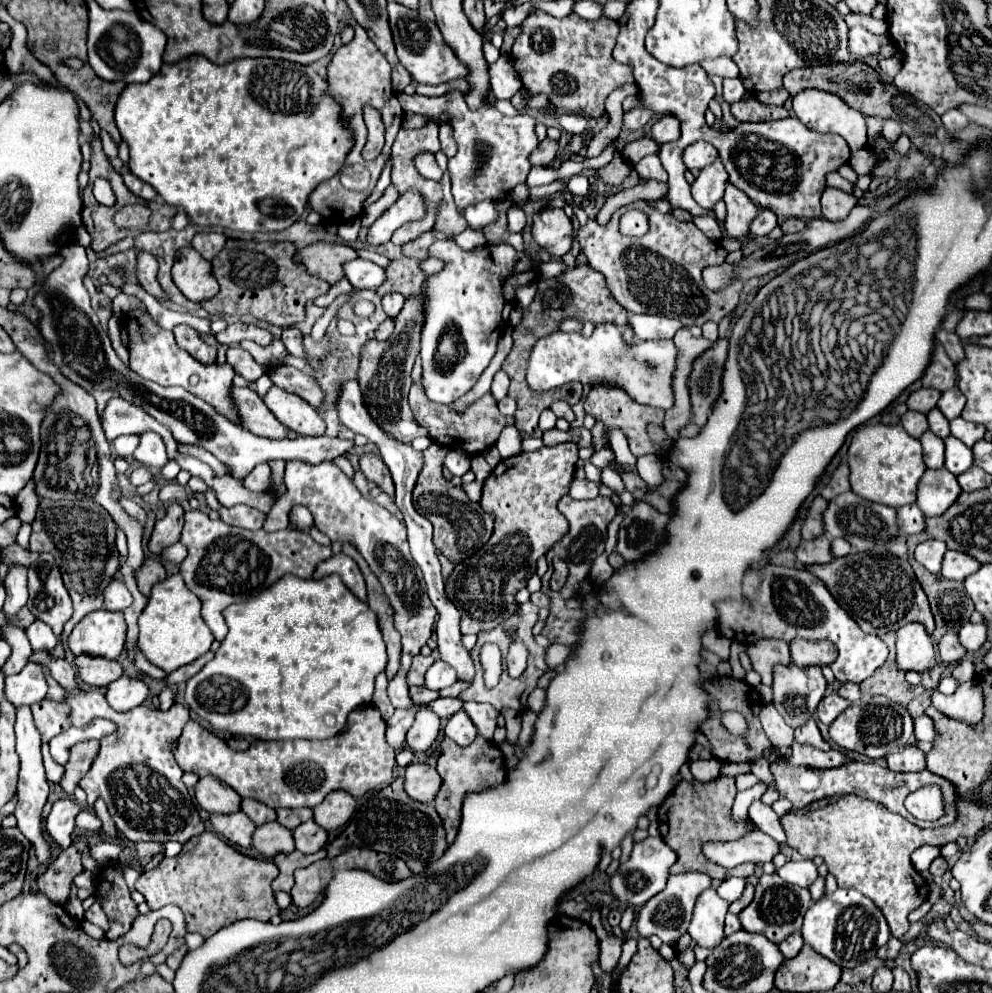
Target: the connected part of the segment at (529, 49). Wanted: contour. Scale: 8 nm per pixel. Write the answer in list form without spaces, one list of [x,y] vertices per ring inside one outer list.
[[[540,9],[532,11],[524,23],[520,25],[522,31],[514,41],[514,49],[512,49],[512,63],[514,69],[518,71],[520,79],[522,79],[522,89],[528,93],[546,93],[548,99],[552,101],[552,105],[556,109],[562,109],[566,113],[580,113],[584,117],[602,117],[604,115],[604,99],[608,97],[610,91],[622,87],[624,83],[634,83],[632,77],[632,69],[628,65],[618,63],[612,57],[612,49],[618,37],[618,23],[606,17],[600,17],[598,21],[586,21],[582,17],[578,17],[576,13],[566,15],[562,19],[556,19],[548,13],[546,19],[540,17],[538,13],[544,13]]]

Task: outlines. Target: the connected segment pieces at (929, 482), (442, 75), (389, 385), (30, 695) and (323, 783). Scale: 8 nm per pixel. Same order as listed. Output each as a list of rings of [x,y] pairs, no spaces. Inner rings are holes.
[[[926,469],[918,483],[918,507],[926,517],[946,513],[962,493],[956,477],[948,469]]]
[[[390,1],[386,9],[388,9],[388,17],[390,17],[390,29],[394,35],[396,55],[416,83],[440,85],[440,83],[454,81],[454,79],[460,79],[466,75],[466,67],[456,59],[452,49],[448,49],[436,23],[422,21],[422,17],[416,11],[410,11],[408,7],[394,3],[394,1]]]
[[[408,299],[396,319],[394,333],[386,341],[370,339],[364,343],[364,349],[360,353],[360,369],[358,369],[358,383],[364,393],[364,403],[370,413],[370,417],[380,425],[390,437],[396,437],[404,443],[412,443],[414,437],[426,435],[428,431],[416,423],[412,417],[412,411],[408,407],[408,389],[412,385],[410,371],[416,359],[416,353],[420,351],[420,329],[424,323],[422,305],[418,299]]]
[[[28,663],[20,673],[6,677],[4,695],[14,705],[34,705],[40,703],[46,695],[46,681],[44,681],[44,669],[36,663]]]
[[[374,705],[358,707],[350,715],[350,721],[346,725],[344,733],[338,733],[332,739],[326,741],[254,741],[250,749],[246,751],[232,751],[222,739],[218,739],[214,733],[206,731],[200,723],[188,721],[182,737],[178,739],[178,747],[174,751],[176,763],[184,773],[194,773],[198,777],[212,775],[226,785],[230,785],[240,797],[252,797],[264,801],[268,807],[316,807],[322,803],[322,799],[336,789],[348,791],[352,797],[362,797],[366,791],[376,789],[382,783],[392,781],[392,771],[396,767],[396,751],[388,745],[384,733],[386,723],[380,715],[380,711]]]

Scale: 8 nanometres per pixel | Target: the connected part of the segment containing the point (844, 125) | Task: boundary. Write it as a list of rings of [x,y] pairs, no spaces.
[[[804,89],[798,95],[792,97],[794,101],[794,113],[798,119],[812,131],[818,133],[836,133],[844,137],[850,145],[852,151],[858,151],[866,145],[866,121],[864,115],[856,109],[852,109],[848,103],[840,101],[840,97],[828,93],[828,91],[818,91],[818,89]]]

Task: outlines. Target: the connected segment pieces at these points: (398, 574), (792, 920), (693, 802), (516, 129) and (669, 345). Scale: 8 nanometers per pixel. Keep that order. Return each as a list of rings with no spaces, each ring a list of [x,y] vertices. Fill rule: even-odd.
[[[288,461],[284,475],[288,493],[282,495],[266,515],[264,529],[278,531],[288,527],[288,513],[292,505],[304,505],[314,517],[316,529],[332,541],[350,541],[370,565],[372,573],[382,583],[382,589],[394,609],[394,629],[402,635],[402,653],[418,655],[426,641],[432,637],[436,623],[436,607],[428,593],[424,593],[424,577],[420,567],[412,561],[404,523],[400,523],[388,509],[360,495],[352,479],[344,475],[332,461],[308,465],[304,461]]]
[[[776,873],[762,875],[756,885],[756,895],[754,895],[752,903],[748,907],[744,907],[744,911],[740,911],[738,919],[740,919],[744,931],[760,933],[778,945],[794,931],[800,931],[800,925],[802,925],[804,913],[810,907],[810,901],[812,899],[810,899],[808,889],[802,889],[798,885],[790,885],[784,879],[780,879]]]
[[[718,777],[706,785],[700,785],[698,781],[694,787],[690,787],[686,781],[680,781],[672,795],[660,805],[658,809],[658,829],[664,839],[664,843],[674,849],[678,855],[678,861],[670,867],[672,875],[686,873],[686,871],[700,871],[710,875],[712,879],[726,879],[728,875],[736,877],[748,877],[754,873],[754,863],[742,863],[734,869],[724,869],[712,861],[708,861],[702,853],[702,845],[709,841],[736,840],[748,831],[756,829],[756,825],[746,821],[732,821],[732,803],[736,797],[736,779],[734,777]]]
[[[450,89],[440,97],[427,97],[419,94],[407,95],[403,92],[397,94],[398,100],[405,113],[420,113],[430,117],[448,115],[448,123],[454,129],[454,139],[458,143],[458,153],[448,161],[448,171],[452,177],[452,195],[458,211],[466,205],[476,205],[484,199],[498,199],[502,193],[510,191],[518,183],[526,181],[530,171],[528,155],[536,149],[538,137],[534,133],[536,119],[528,113],[520,113],[516,117],[502,115],[494,105],[470,111],[464,103],[464,95],[458,89]],[[476,141],[490,143],[494,147],[492,157],[484,169],[478,169],[478,155],[476,155]]]
[[[598,325],[590,337],[582,337],[582,333],[562,333],[556,331],[548,337],[536,341],[530,365],[528,365],[528,385],[534,391],[548,391],[568,381],[580,381],[582,385],[592,383],[616,383],[620,385],[634,401],[670,409],[674,403],[672,397],[672,373],[676,369],[678,351],[672,341],[642,341],[635,337],[636,345],[626,347],[622,338],[622,329],[626,327]]]

